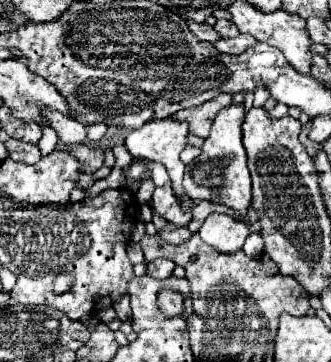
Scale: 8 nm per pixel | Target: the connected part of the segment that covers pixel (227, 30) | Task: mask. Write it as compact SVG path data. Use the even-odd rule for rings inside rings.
M217 20L215 30L219 32L221 38L235 38L239 34L239 28L233 22L229 22L229 20Z

